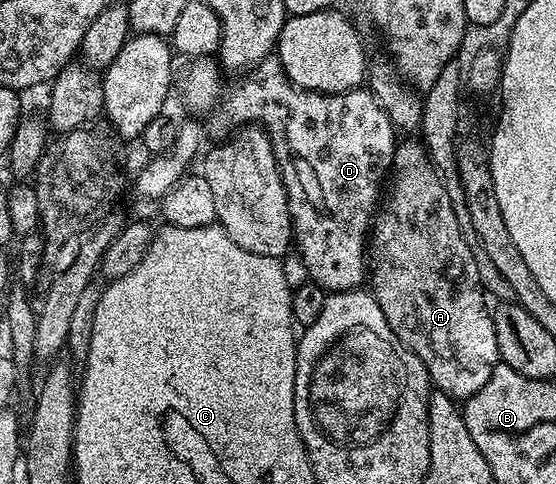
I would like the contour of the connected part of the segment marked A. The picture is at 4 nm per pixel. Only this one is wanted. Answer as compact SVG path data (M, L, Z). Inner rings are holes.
M413 139L402 140L393 153L387 192L367 234L367 273L371 281L373 277L371 292L383 311L383 319L387 319L391 331L423 363L430 382L449 397L464 399L475 395L491 379L491 371L499 363L499 343L495 343L490 306L485 306L481 273L473 258L474 246L463 228L458 206L457 209L453 206L454 198L445 190L424 144L417 139L409 140Z

